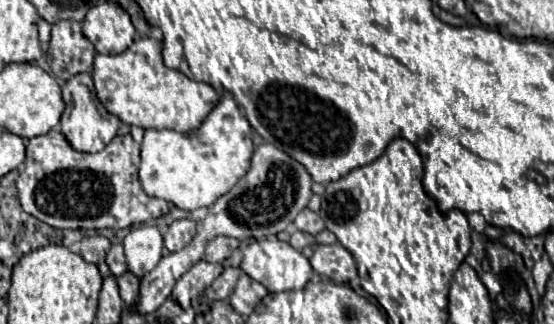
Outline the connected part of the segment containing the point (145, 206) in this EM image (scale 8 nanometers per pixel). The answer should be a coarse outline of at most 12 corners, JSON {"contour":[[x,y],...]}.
{"contour":[[32,137],[18,197],[58,229],[126,229],[168,215],[144,193],[140,145],[80,153]]}

